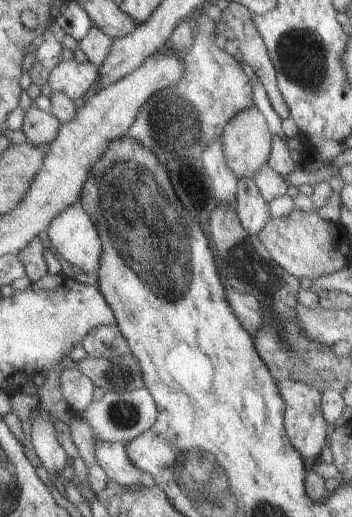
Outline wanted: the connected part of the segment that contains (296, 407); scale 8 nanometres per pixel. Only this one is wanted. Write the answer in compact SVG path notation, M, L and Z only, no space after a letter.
M291 379L279 381L277 386L285 403L284 429L286 437L306 463L318 461L323 446L328 444L330 431L330 426L324 419L320 405L322 392L319 392L318 388L305 384L303 381Z

